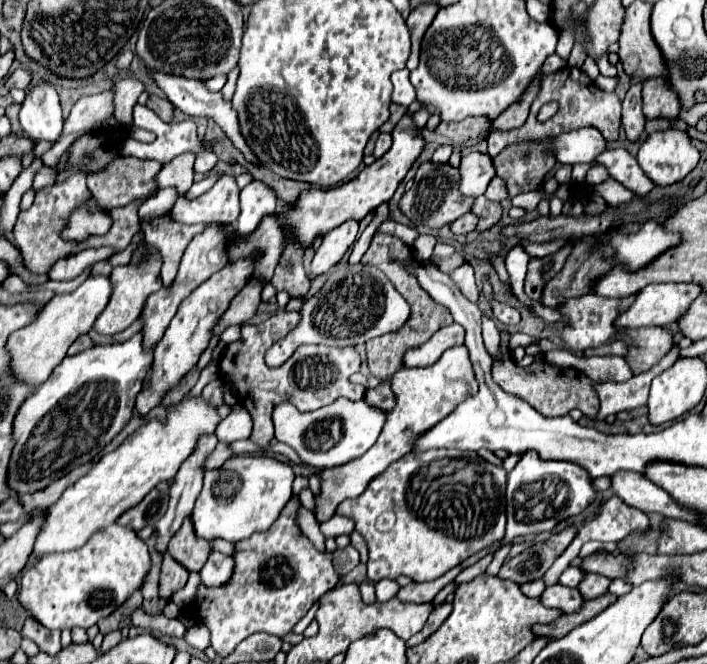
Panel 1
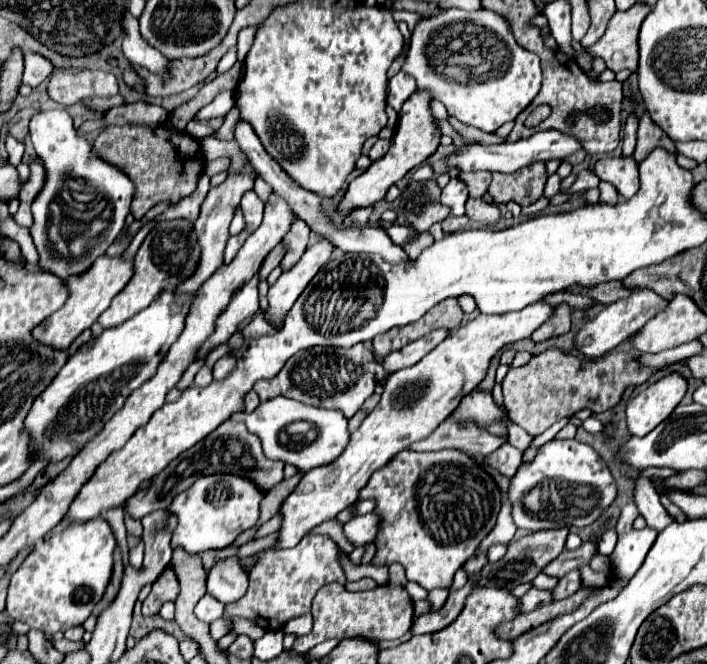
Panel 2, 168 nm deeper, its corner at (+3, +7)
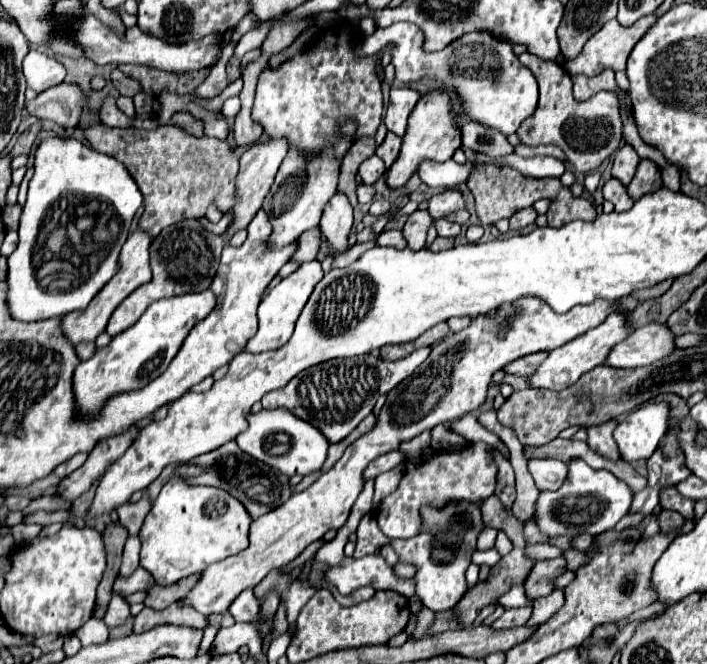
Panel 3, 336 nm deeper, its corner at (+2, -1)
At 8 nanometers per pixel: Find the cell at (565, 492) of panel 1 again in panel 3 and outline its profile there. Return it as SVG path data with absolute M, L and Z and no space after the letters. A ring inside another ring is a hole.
M570 459L568 475L560 489L556 491L540 491L536 505L534 505L534 523L546 537L576 537L578 533L600 535L614 525L628 513L632 505L632 489L612 475L608 469L592 469L582 459ZM568 497L576 497L570 505Z

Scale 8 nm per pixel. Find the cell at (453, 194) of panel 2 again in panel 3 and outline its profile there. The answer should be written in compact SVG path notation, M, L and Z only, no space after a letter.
M448 217L436 219L434 225L436 225L438 235L442 235L442 237L458 237L458 233L460 233L460 225L454 221L448 221Z

